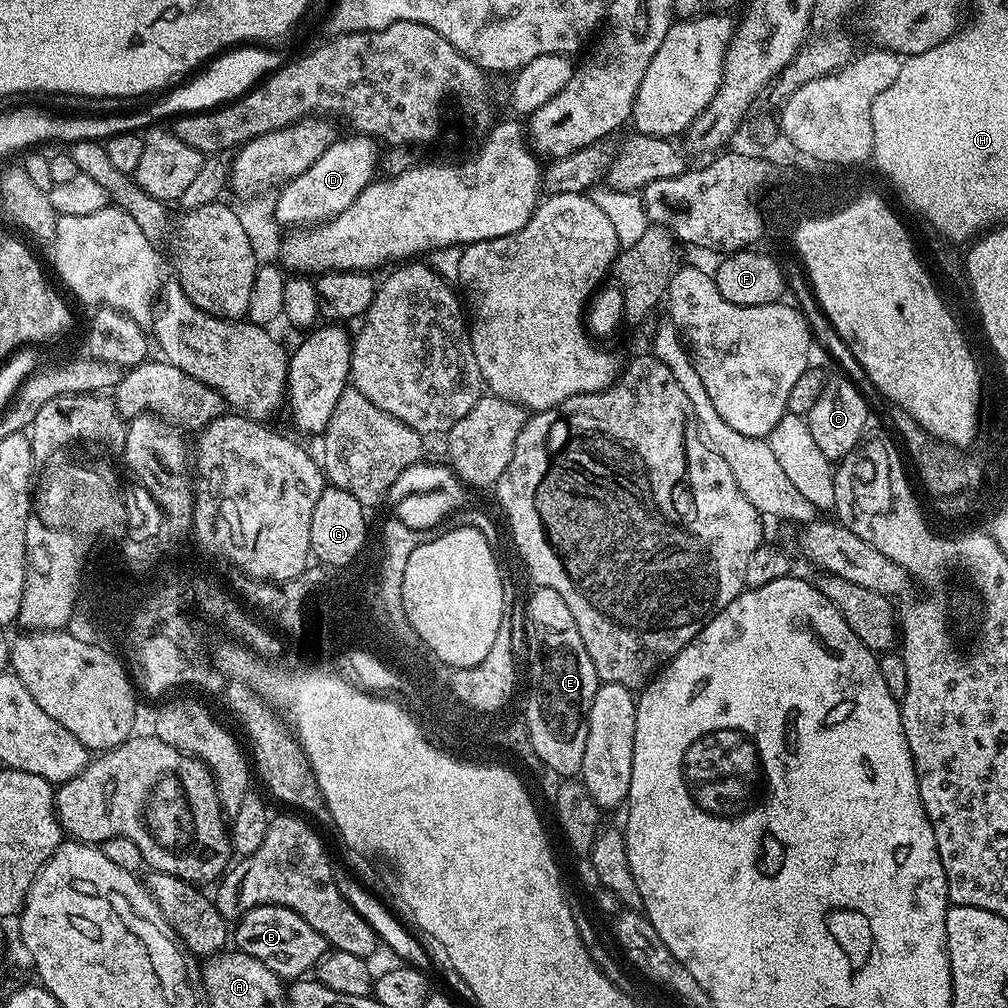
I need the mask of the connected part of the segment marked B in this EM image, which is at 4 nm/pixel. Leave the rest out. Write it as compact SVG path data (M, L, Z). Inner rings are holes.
M273 904L258 906L235 921L234 944L239 951L250 954L250 958L258 958L262 966L274 970L276 976L288 982L307 977L330 948L328 939L314 930L306 918Z

